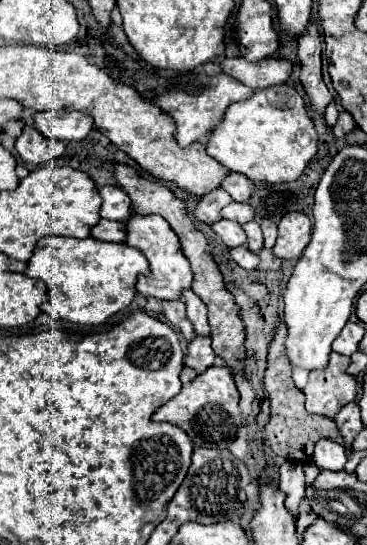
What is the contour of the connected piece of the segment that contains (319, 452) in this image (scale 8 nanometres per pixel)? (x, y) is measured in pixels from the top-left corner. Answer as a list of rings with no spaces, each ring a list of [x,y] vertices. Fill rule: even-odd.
[[[318,441],[316,449],[314,449],[314,457],[312,461],[320,467],[320,469],[328,469],[328,471],[342,471],[346,465],[346,453],[344,447],[334,443],[334,441]]]

